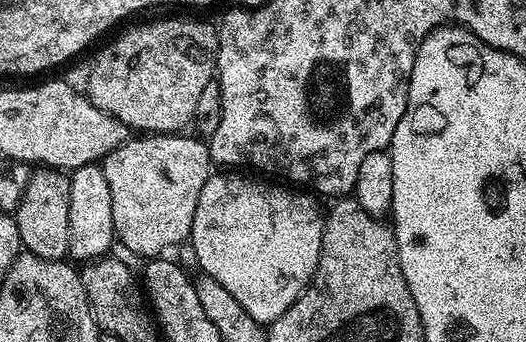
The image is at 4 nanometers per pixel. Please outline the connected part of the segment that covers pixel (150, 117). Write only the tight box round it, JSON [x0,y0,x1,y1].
[85,19,219,133]

